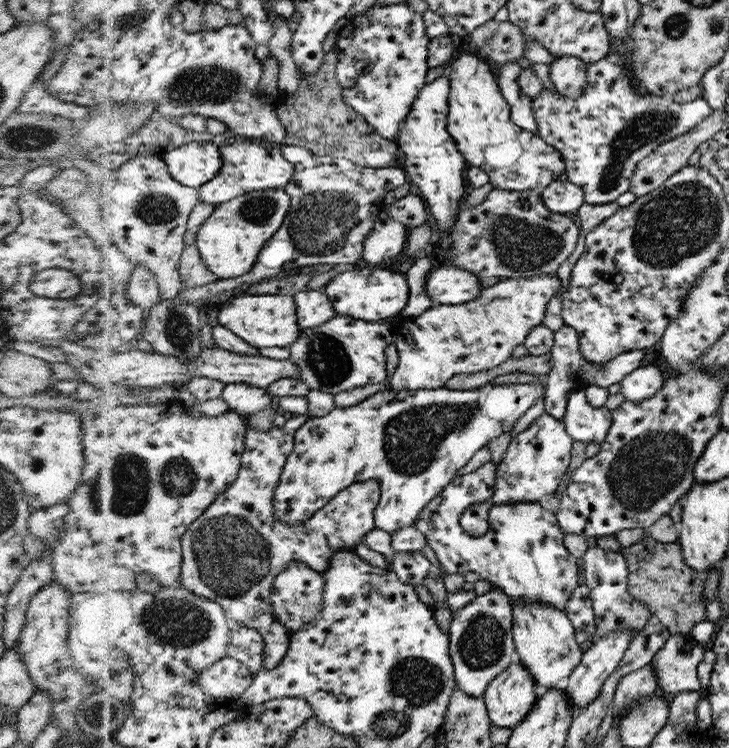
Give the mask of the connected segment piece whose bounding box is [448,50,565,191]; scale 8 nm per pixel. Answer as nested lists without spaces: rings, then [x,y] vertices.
[[[459,50],[458,57],[452,65],[448,66],[450,74],[450,92],[449,92],[449,115],[448,115],[448,130],[453,138],[456,140],[458,150],[461,151],[462,156],[466,158],[468,165],[480,167],[480,169],[485,170],[486,174],[489,174],[489,182],[495,186],[495,188],[509,191],[525,191],[538,189],[543,191],[546,186],[548,186],[552,181],[560,180],[561,176],[565,174],[565,159],[564,155],[557,149],[557,147],[550,146],[549,143],[545,141],[540,135],[534,134],[524,128],[518,126],[516,123],[512,122],[512,116],[510,115],[509,104],[506,104],[504,100],[504,94],[500,94],[500,82],[496,82],[496,74],[492,72],[492,68],[480,60],[480,56],[475,56],[474,54],[468,54],[468,52],[461,52]]]

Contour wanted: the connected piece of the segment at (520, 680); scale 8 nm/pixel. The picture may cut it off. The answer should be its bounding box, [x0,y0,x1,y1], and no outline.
[483,658,539,728]

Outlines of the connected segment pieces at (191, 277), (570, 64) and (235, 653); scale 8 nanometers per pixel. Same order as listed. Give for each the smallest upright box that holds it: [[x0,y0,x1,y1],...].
[[181,243,219,288],[550,56,587,99],[228,625,266,674]]

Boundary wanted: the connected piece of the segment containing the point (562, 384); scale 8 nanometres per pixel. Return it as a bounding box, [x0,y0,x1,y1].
[544,325,644,420]

